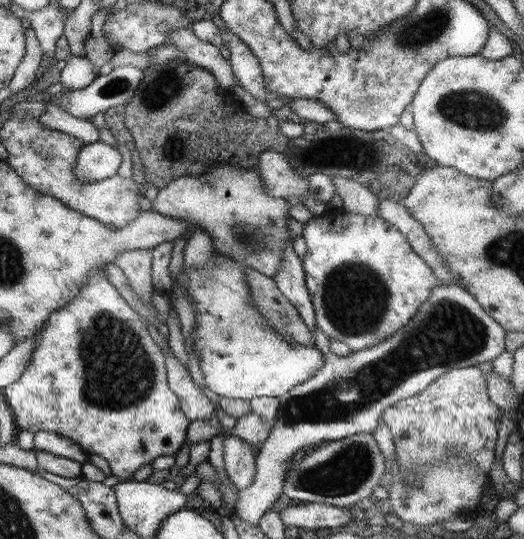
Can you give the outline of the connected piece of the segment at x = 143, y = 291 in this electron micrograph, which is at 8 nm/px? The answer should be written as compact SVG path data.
M129 250L128 252L117 254L111 262L118 265L121 268L121 271L127 276L126 280L128 280L134 295L139 300L142 300L142 302L150 303L153 292L150 276L151 253L145 250Z

